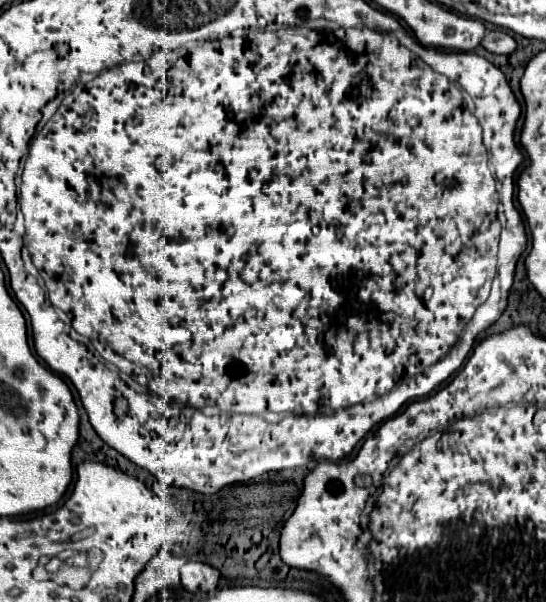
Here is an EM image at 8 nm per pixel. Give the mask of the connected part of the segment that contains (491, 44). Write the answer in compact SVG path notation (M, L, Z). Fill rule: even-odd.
M499 29L489 31L489 33L483 37L481 45L483 45L487 51L499 53L499 55L507 55L507 53L513 53L513 51L515 51L515 39L513 39L509 33L499 31Z

